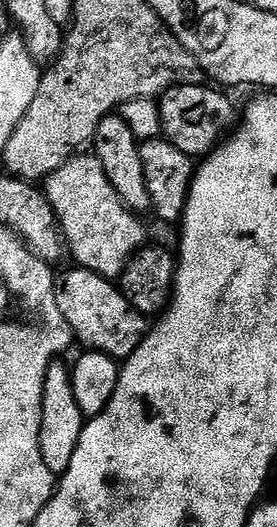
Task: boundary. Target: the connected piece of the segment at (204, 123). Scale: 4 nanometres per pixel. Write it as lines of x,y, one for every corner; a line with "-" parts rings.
208,84
176,85
159,98
161,132
164,140
194,159
204,158
222,144
223,138
234,128
239,113
233,110
233,101
224,97
222,90

